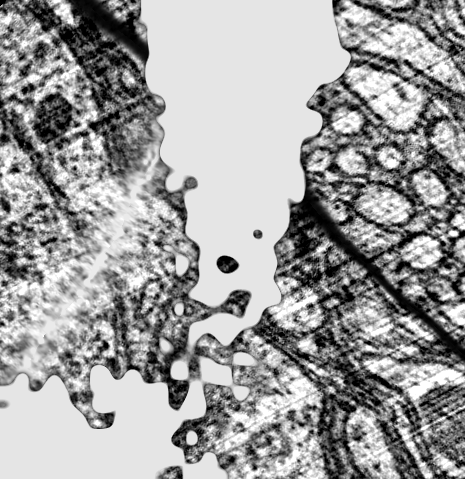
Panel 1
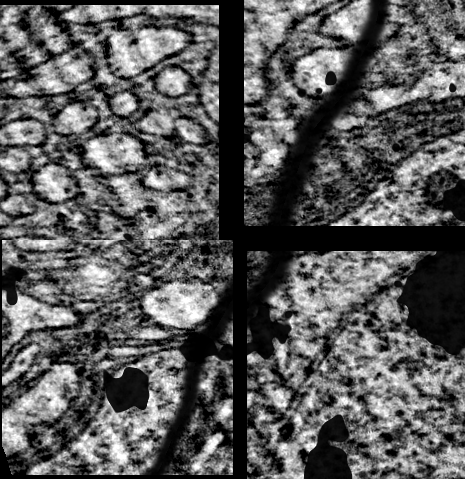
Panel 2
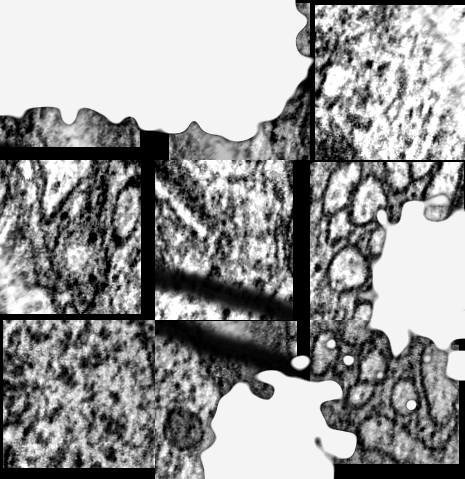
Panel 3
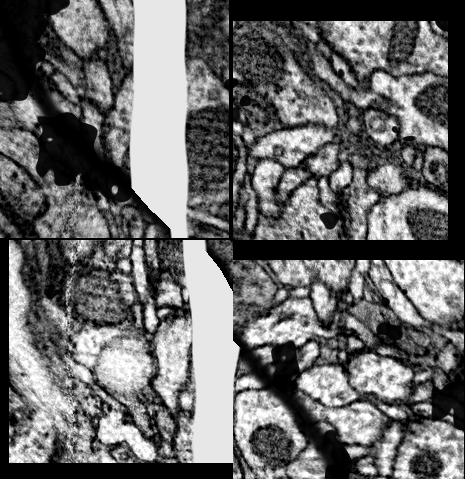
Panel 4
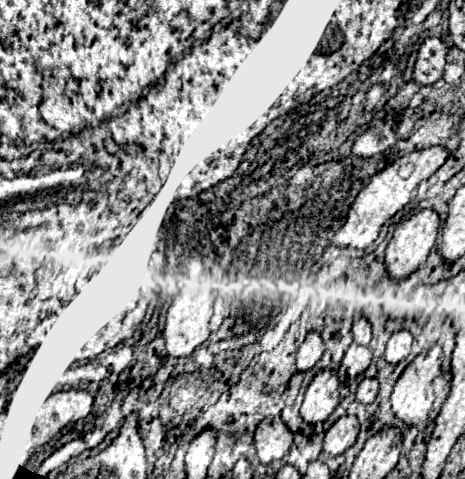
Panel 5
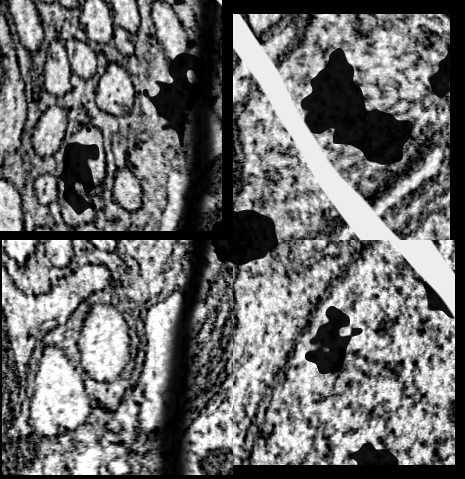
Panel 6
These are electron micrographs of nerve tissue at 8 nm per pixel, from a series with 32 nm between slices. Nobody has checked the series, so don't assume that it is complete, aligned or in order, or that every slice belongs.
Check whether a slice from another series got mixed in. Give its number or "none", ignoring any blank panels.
4

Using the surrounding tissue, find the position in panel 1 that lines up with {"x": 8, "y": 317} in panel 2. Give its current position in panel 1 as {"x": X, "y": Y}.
{"x": 431, "y": 390}

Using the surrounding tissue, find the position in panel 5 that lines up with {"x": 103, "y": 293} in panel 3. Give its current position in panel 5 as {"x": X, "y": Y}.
{"x": 228, "y": 376}

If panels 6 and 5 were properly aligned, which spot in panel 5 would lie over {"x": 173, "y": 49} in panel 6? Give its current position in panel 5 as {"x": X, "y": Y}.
{"x": 203, "y": 446}

